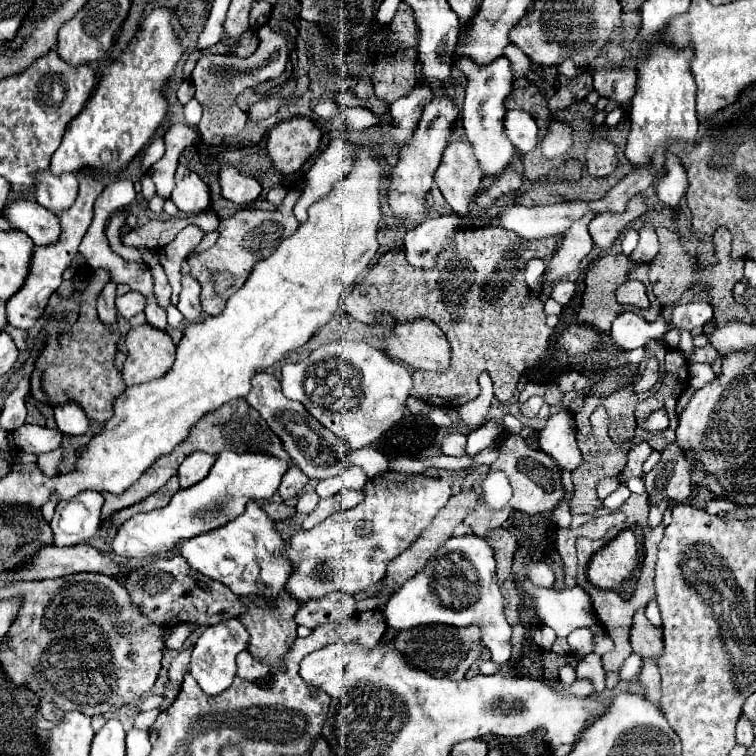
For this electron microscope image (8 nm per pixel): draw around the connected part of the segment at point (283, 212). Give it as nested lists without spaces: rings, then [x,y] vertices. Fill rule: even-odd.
[[[289,190],[285,196],[283,202],[273,210],[273,212],[265,212],[265,210],[253,210],[253,208],[245,208],[245,210],[239,210],[235,216],[227,218],[227,220],[221,220],[221,236],[217,240],[215,246],[211,246],[209,250],[205,252],[193,252],[189,254],[189,268],[191,268],[191,274],[201,282],[201,306],[207,314],[219,314],[219,310],[223,308],[225,300],[229,298],[229,294],[237,292],[243,282],[247,280],[251,268],[267,258],[269,254],[273,254],[273,250],[287,238],[291,236],[299,222],[293,214],[293,206],[297,202],[301,194],[295,192],[295,190]],[[215,272],[231,272],[233,276],[233,286],[227,288],[223,294],[215,294],[215,288],[213,288],[213,278],[215,278]]]

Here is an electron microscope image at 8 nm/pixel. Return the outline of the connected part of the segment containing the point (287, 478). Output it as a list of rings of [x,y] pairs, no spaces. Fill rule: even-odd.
[[[289,468],[281,480],[281,486],[279,486],[279,496],[281,500],[289,500],[289,498],[295,498],[303,492],[305,484],[309,482],[309,478],[299,470],[299,468]]]

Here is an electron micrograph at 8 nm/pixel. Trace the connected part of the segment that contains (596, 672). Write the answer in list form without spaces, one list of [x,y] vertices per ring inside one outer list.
[[[587,654],[577,664],[577,678],[587,678],[595,686],[595,694],[603,694],[605,690],[605,670],[601,668],[601,656],[599,654]]]

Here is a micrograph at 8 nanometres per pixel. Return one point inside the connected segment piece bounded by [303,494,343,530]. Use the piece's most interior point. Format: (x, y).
(329, 505)

